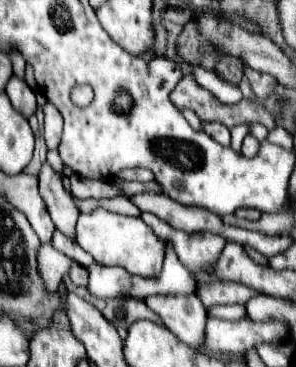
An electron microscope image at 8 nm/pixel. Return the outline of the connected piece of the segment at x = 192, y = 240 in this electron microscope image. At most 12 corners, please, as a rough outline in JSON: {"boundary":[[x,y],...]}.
{"boundary":[[159,216],[141,218],[171,242],[193,276],[211,274],[225,238],[211,232],[187,234]]}

